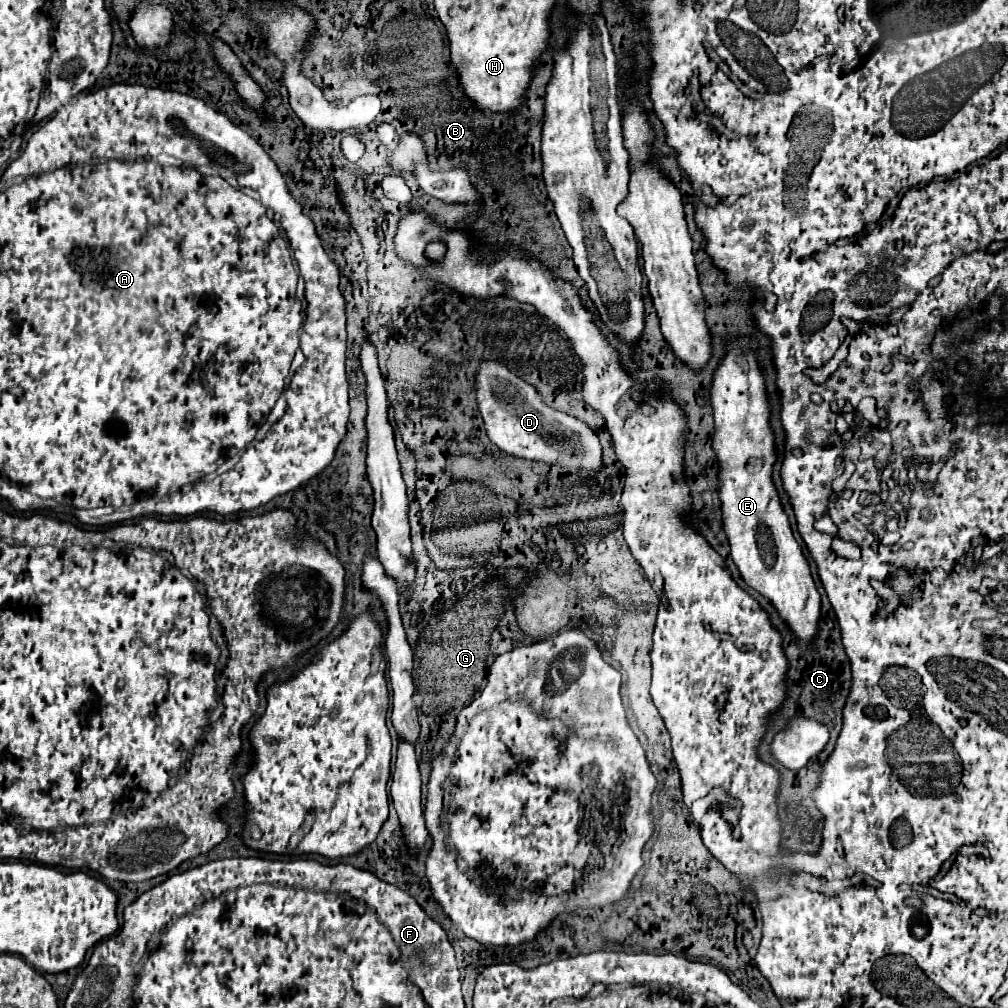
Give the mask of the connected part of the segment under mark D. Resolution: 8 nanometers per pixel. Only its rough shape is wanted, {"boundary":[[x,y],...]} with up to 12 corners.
{"boundary":[[504,363],[476,373],[478,411],[502,451],[602,469],[598,435]]}

